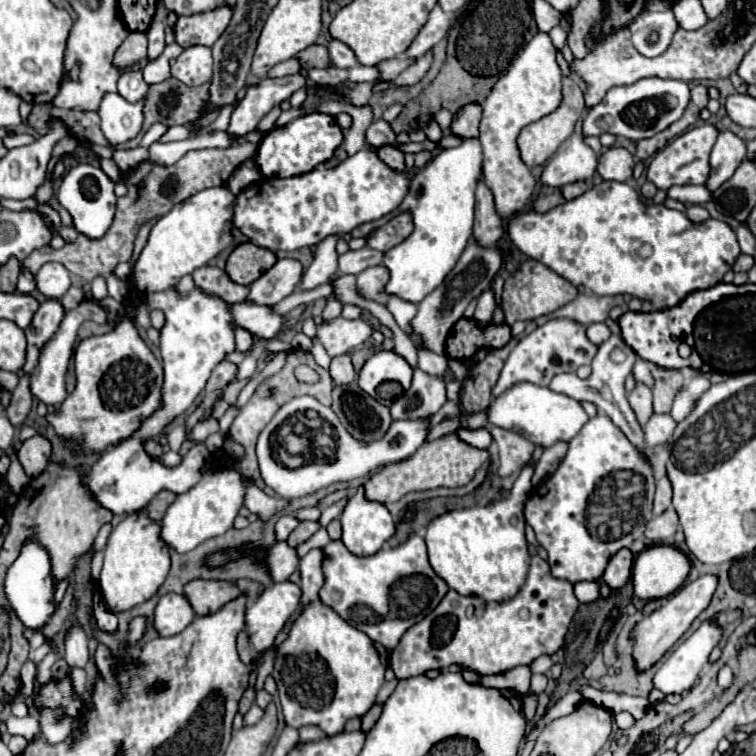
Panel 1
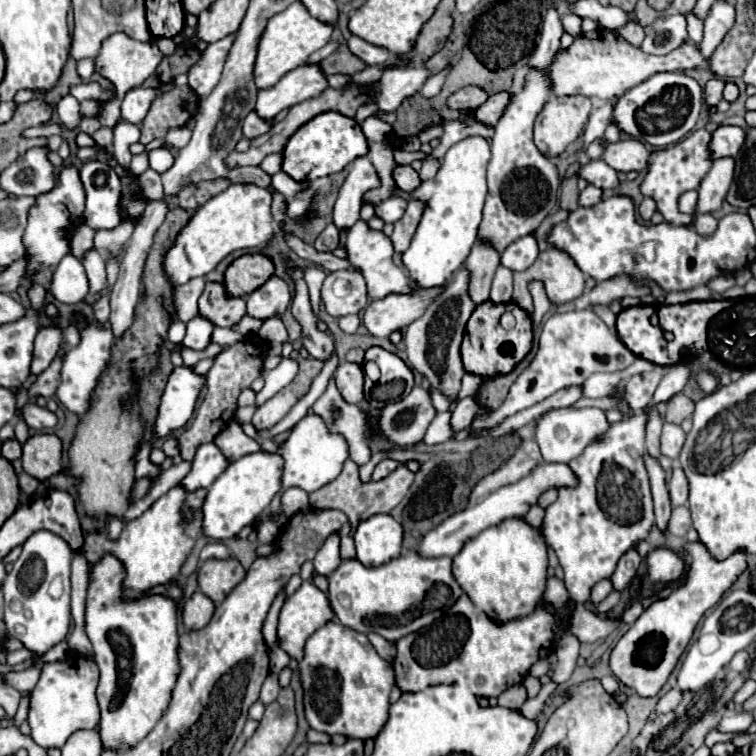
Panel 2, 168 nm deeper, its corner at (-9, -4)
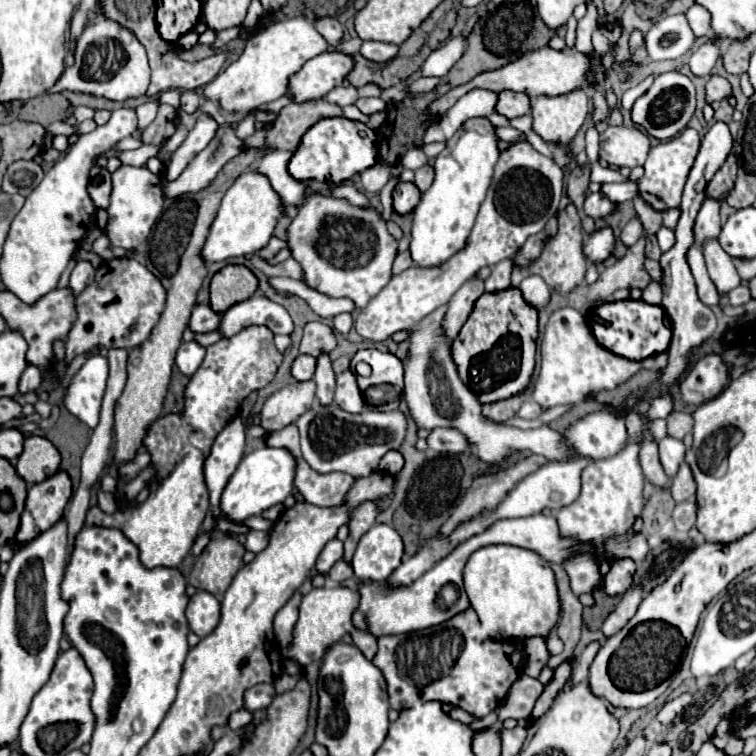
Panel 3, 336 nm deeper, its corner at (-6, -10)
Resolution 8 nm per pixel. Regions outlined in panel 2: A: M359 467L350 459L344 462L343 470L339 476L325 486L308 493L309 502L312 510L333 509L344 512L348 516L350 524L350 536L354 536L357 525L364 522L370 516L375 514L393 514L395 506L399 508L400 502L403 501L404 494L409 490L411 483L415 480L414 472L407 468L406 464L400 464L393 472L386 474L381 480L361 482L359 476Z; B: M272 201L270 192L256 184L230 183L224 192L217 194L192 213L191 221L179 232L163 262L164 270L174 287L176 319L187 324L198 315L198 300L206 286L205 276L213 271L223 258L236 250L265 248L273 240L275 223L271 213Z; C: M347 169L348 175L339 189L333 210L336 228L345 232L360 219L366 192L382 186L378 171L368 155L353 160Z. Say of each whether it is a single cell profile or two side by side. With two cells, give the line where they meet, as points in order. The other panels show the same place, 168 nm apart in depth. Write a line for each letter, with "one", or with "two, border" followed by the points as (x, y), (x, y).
A: one
B: two, border (204, 277), (191, 277), (184, 283), (174, 287)
C: one

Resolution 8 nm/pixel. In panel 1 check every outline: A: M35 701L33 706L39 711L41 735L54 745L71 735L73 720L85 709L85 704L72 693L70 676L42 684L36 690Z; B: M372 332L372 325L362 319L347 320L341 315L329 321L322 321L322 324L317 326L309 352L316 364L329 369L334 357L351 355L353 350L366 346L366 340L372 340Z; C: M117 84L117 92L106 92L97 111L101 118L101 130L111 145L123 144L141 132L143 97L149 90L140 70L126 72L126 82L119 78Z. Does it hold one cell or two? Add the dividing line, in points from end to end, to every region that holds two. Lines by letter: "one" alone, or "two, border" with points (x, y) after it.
A: two, border (38, 710), (43, 706), (57, 706), (75, 718)
B: two, border (316, 337), (323, 348), (331, 358)
C: two, border (117, 93), (129, 101), (142, 100)

